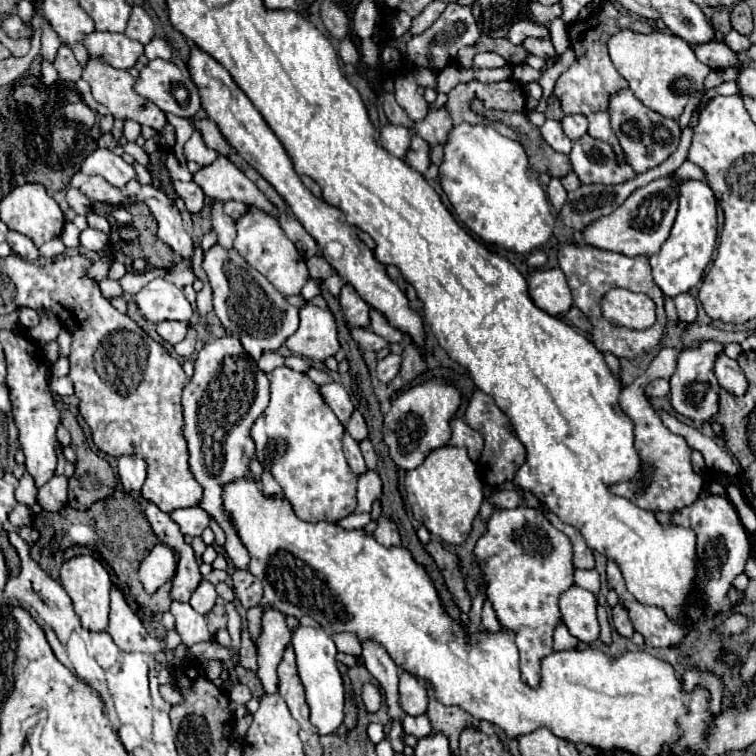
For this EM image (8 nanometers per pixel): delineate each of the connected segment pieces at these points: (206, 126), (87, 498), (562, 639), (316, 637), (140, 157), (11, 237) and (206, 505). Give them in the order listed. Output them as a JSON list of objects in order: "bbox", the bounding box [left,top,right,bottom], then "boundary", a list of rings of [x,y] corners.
[{"bbox":[193,119,233,155],"boundary":[[[203,119],[203,121],[193,121],[193,127],[199,129],[203,133],[203,141],[213,147],[219,155],[231,155],[233,149],[231,145],[225,141],[225,137],[221,135],[221,131],[217,129],[217,125],[213,123],[213,119]]]},{"bbox":[61,411,115,509],"boundary":[[[61,411],[61,423],[69,429],[71,447],[77,453],[75,473],[69,479],[69,505],[73,509],[89,509],[93,503],[115,491],[115,473],[105,459],[89,449],[87,439],[71,411]]]},{"bbox":[555,623,579,651],"boundary":[[[559,623],[557,631],[555,631],[555,649],[557,649],[557,651],[563,651],[563,649],[575,649],[577,643],[579,643],[579,641],[577,641],[575,637],[569,635],[565,623]]]},{"bbox":[291,627,345,735],"boundary":[[[297,627],[293,631],[291,645],[297,655],[297,671],[301,677],[301,683],[305,687],[307,695],[307,705],[311,709],[311,723],[319,729],[319,735],[331,735],[343,721],[343,703],[345,703],[345,693],[343,693],[343,679],[337,669],[335,661],[335,643],[331,637],[321,629],[321,627]]]},{"bbox":[123,142,150,170],"boundary":[[[128,142],[123,149],[126,153],[130,154],[138,163],[143,165],[147,170],[150,169],[150,159],[148,154],[142,147],[139,147],[135,142]]]},{"bbox":[5,231,39,261],"boundary":[[[7,231],[5,237],[7,237],[7,243],[13,249],[13,253],[17,253],[19,257],[31,259],[31,261],[39,259],[39,251],[37,251],[37,247],[33,245],[33,241],[29,237],[25,237],[25,235],[17,233],[17,231]]]},{"bbox":[183,335,269,569],"boundary":[[[233,335],[207,343],[195,359],[195,375],[183,391],[183,435],[189,449],[189,469],[203,487],[199,507],[213,517],[225,531],[224,545],[228,558],[235,567],[247,569],[249,553],[233,531],[225,507],[221,507],[221,487],[237,479],[251,477],[249,463],[255,459],[255,443],[251,439],[251,425],[265,411],[269,403],[267,375],[257,367],[253,357],[243,349]]]}]

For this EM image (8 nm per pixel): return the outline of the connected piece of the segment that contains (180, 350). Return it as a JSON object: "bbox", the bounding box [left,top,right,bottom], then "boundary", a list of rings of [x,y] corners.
{"bbox":[175,327,197,359],"boundary":[[[189,327],[189,333],[187,333],[185,341],[181,341],[181,343],[177,343],[177,345],[175,345],[175,353],[187,359],[187,357],[195,351],[195,343],[197,343],[197,333],[195,333],[195,329],[191,329],[191,327]]]}

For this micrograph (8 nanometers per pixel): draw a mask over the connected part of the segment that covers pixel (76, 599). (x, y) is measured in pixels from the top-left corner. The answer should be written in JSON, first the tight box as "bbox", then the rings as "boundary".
{"bbox":[61,555,111,631],"boundary":[[[79,555],[63,563],[61,567],[61,585],[65,587],[67,595],[73,601],[73,609],[77,617],[81,619],[81,625],[87,631],[107,631],[109,623],[109,589],[111,589],[111,579],[107,569],[97,557],[91,555]]]}

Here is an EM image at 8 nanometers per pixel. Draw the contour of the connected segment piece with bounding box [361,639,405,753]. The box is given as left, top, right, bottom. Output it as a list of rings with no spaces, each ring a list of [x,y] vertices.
[[[365,639],[363,643],[363,661],[369,673],[379,681],[381,689],[385,691],[385,699],[389,705],[389,717],[393,721],[393,729],[389,733],[391,745],[395,753],[403,751],[401,737],[405,735],[401,729],[401,707],[399,707],[399,693],[397,693],[397,681],[399,681],[399,667],[389,659],[389,653],[381,647],[381,643],[373,643],[373,639]]]

